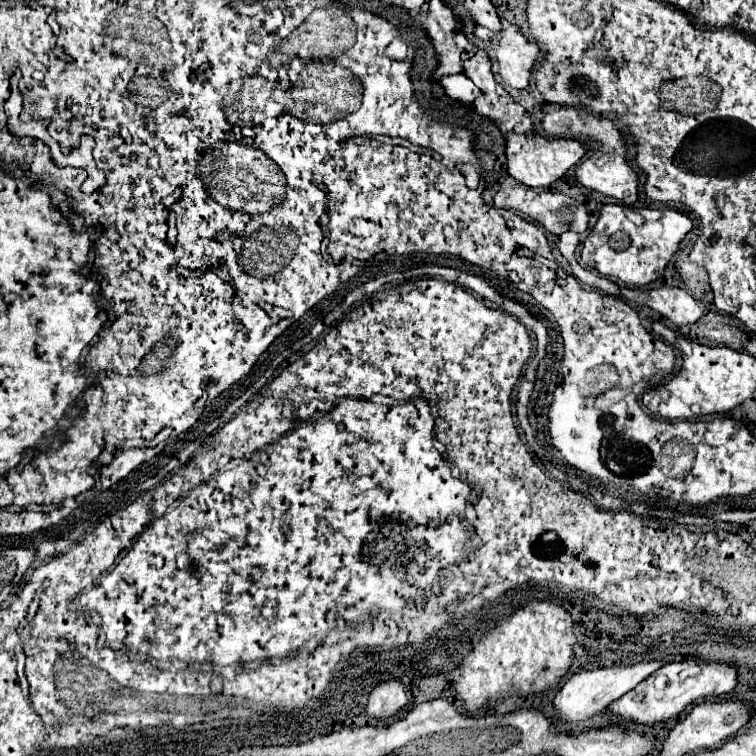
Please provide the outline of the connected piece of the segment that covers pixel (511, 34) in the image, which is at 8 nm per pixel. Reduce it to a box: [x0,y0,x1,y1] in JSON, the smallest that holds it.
[483,20,539,90]

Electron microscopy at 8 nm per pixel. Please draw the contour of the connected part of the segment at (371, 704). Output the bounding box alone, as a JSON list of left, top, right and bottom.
[367,680,407,718]

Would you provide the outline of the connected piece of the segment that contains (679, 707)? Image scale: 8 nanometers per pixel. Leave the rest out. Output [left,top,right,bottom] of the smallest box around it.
[607,662,737,724]

